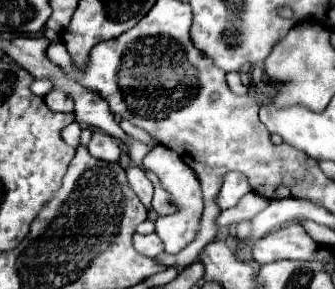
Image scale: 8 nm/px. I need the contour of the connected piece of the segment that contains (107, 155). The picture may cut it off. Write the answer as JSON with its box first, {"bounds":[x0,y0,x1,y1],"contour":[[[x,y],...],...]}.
{"bounds":[87,131,121,163],"contour":[[[93,131],[93,137],[91,137],[87,149],[89,149],[91,157],[107,161],[107,163],[117,163],[119,155],[121,155],[119,143],[111,135],[107,135],[103,131]]]}

